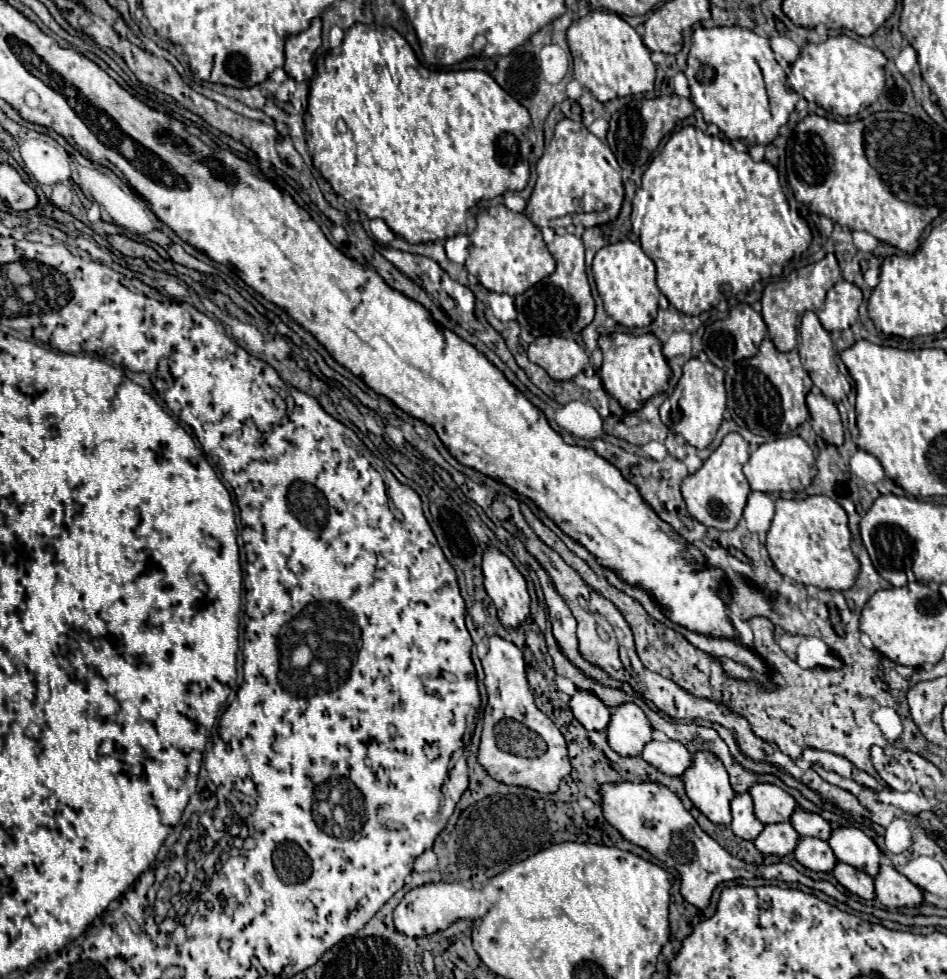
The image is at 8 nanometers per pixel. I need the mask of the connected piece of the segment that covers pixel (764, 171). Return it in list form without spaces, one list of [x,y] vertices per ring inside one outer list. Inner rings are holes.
[[[682,127],[680,131],[676,131],[668,139],[668,143],[664,145],[664,149],[652,159],[650,167],[642,175],[641,186],[636,191],[633,199],[631,231],[639,237],[644,253],[656,265],[656,283],[658,283],[658,289],[668,297],[670,305],[674,305],[680,313],[686,313],[686,315],[700,315],[702,311],[708,311],[710,307],[716,307],[722,299],[734,297],[740,291],[750,289],[756,281],[780,275],[782,269],[784,269],[784,263],[790,261],[793,256],[806,251],[812,241],[812,233],[807,221],[797,210],[790,207],[786,194],[782,191],[778,171],[768,161],[758,161],[756,163],[748,153],[738,153],[730,143],[726,143],[720,137],[706,135],[698,127]]]

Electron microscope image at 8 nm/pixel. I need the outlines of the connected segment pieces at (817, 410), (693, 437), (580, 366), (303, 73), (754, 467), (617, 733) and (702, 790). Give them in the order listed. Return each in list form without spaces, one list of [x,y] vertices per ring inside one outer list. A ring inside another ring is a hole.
[[[814,389],[806,397],[806,405],[810,411],[814,431],[824,441],[828,441],[832,445],[842,445],[844,443],[844,428],[834,401],[824,397],[818,389]]]
[[[692,358],[686,365],[684,365],[684,373],[680,377],[677,384],[678,392],[680,392],[680,397],[678,397],[678,409],[680,409],[680,415],[672,415],[672,413],[666,413],[664,415],[670,415],[672,419],[672,431],[682,435],[686,439],[686,443],[694,445],[696,449],[706,449],[712,439],[716,437],[716,431],[724,419],[724,411],[727,408],[727,393],[724,385],[725,374],[722,369],[718,369],[716,365],[712,365],[710,361],[701,361],[699,358]]]
[[[544,335],[530,343],[528,359],[546,369],[546,373],[554,381],[572,379],[590,363],[588,353],[574,339],[564,339],[556,335]]]
[[[316,17],[306,31],[286,39],[284,71],[288,73],[288,77],[292,77],[298,83],[308,81],[314,75],[312,57],[320,47],[320,29],[322,29],[322,23]]]
[[[780,437],[768,443],[762,443],[748,459],[744,465],[744,475],[752,487],[752,491],[762,491],[762,493],[772,493],[772,491],[804,491],[814,475],[816,475],[816,465],[814,465],[814,455],[812,449],[798,437]]]
[[[634,703],[612,709],[612,719],[606,731],[610,747],[622,757],[638,757],[642,755],[644,745],[652,741],[652,727]]]
[[[698,751],[692,757],[694,757],[694,765],[682,775],[682,781],[686,785],[686,795],[712,823],[730,825],[732,811],[728,809],[728,801],[732,801],[734,789],[730,785],[730,779],[728,779],[728,773],[726,773],[722,761],[714,753],[708,753],[708,751]]]

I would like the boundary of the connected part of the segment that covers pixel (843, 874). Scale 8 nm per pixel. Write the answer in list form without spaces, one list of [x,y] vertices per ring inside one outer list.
[[[838,861],[838,865],[834,867],[832,873],[834,873],[836,881],[842,887],[846,887],[850,893],[858,895],[860,899],[868,899],[868,901],[876,899],[876,893],[872,889],[872,877],[866,875],[864,871],[858,871],[858,869],[854,869],[854,867]]]

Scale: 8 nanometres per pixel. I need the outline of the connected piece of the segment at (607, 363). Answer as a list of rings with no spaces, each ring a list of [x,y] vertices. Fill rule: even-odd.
[[[610,333],[598,341],[604,361],[600,367],[600,379],[606,389],[624,411],[638,411],[652,395],[662,391],[666,381],[670,379],[670,365],[662,355],[662,343],[656,335],[630,335],[630,333]]]

